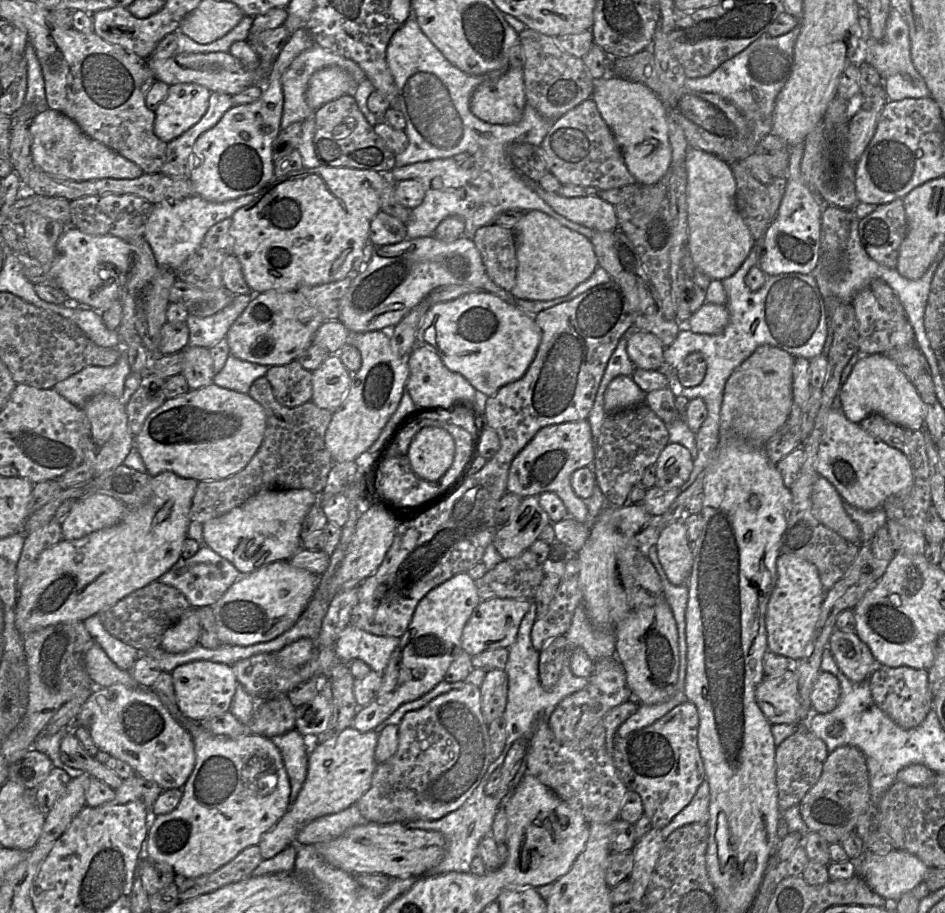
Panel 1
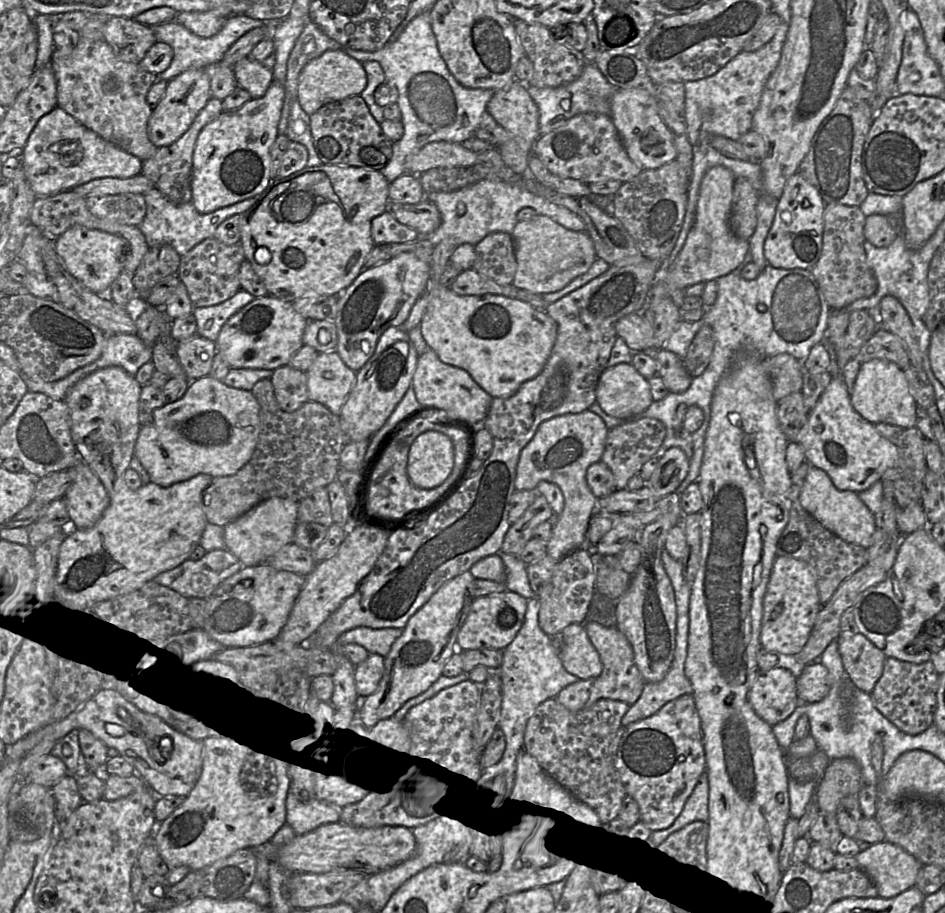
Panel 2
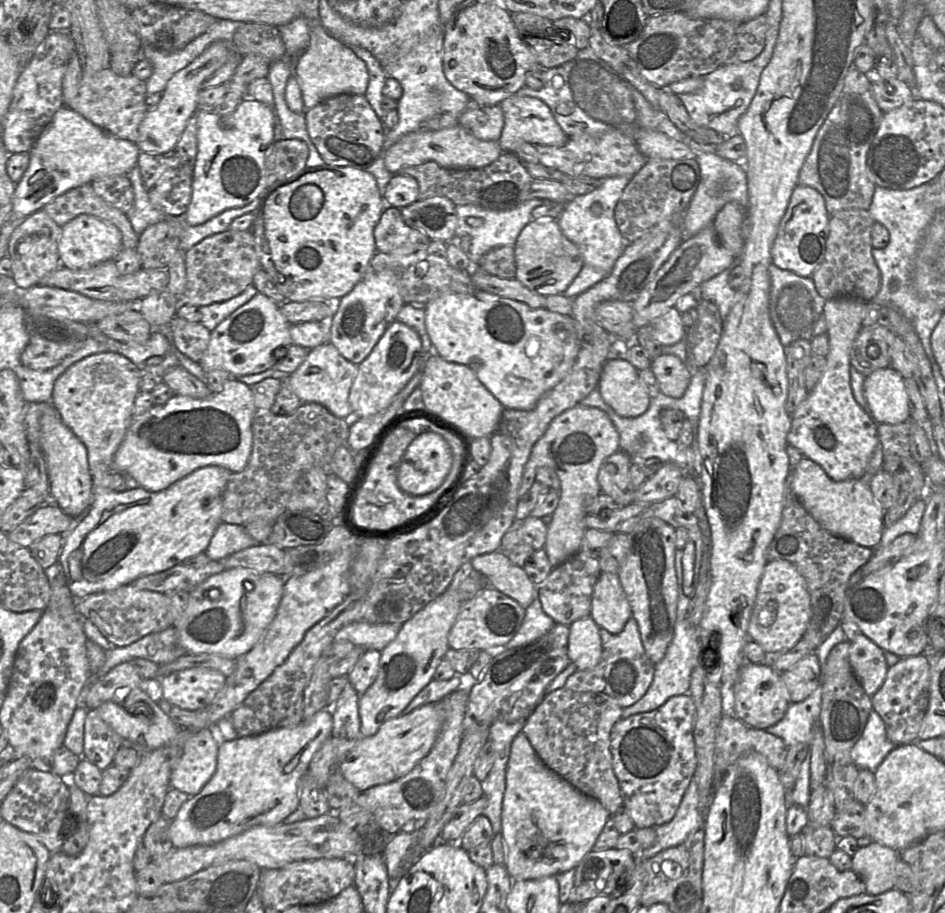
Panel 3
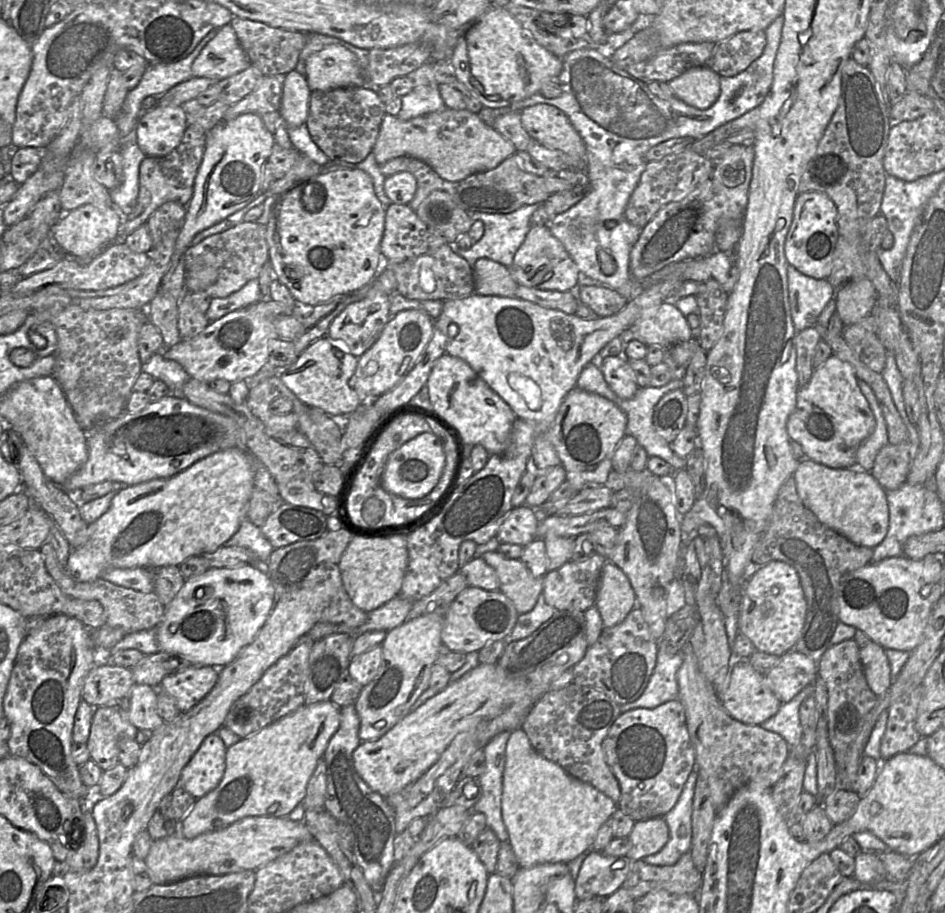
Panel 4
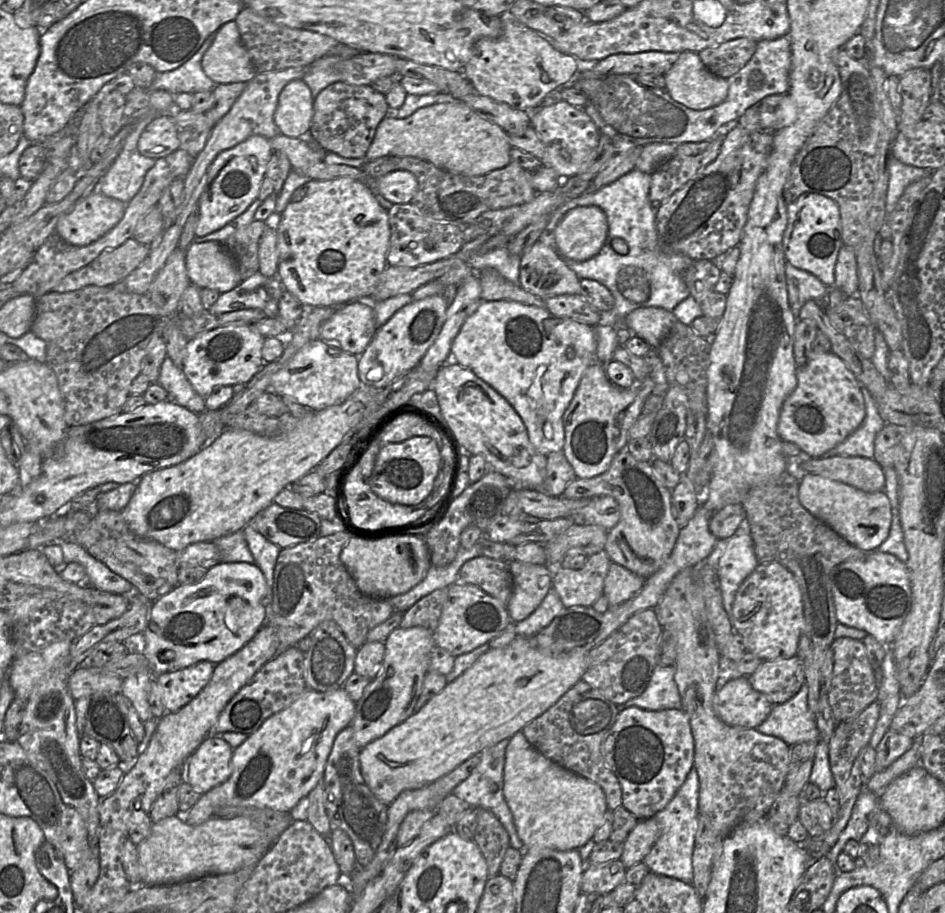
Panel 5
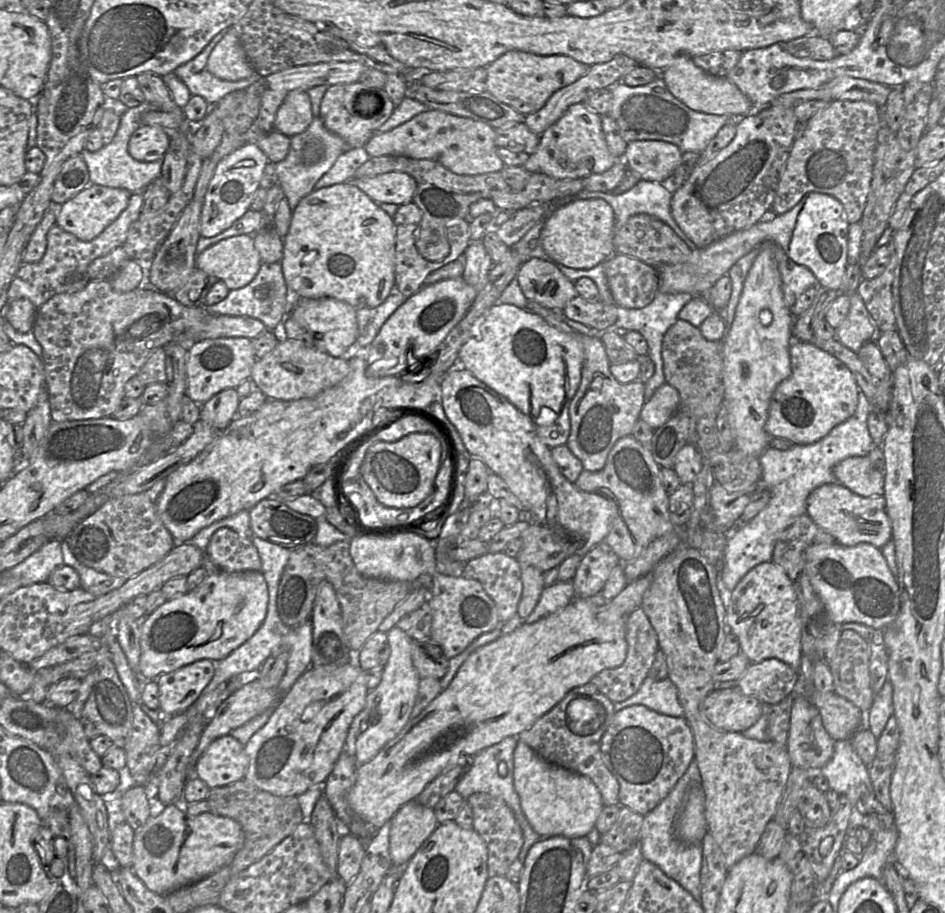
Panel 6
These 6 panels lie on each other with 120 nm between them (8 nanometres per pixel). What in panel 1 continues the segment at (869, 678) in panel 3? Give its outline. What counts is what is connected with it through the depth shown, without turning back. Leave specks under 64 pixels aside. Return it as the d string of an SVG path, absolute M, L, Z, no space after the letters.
M835 629L830 636L827 649L844 673L853 683L869 679L876 669L876 660L868 647L855 632Z

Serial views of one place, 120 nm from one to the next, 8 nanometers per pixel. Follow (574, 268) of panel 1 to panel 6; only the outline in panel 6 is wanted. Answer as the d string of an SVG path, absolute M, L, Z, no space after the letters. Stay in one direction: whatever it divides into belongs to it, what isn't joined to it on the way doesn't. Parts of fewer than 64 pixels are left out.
M531 258L523 262L516 279L528 300L535 301L555 311L562 312L565 305L578 295L575 282L569 280L554 263L539 258Z

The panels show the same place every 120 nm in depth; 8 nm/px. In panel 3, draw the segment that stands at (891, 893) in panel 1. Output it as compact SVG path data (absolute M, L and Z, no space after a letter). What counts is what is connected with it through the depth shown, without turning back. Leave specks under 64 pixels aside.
M873 841L870 845L859 847L852 857L852 870L862 879L866 886L866 893L879 895L894 889L896 880L896 864L900 858L900 852Z

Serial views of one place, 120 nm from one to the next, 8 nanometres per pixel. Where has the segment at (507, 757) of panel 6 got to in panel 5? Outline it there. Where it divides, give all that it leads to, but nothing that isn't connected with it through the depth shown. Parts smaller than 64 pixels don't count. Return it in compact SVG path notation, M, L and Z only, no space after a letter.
M503 739L497 744L484 749L480 753L480 763L471 775L457 785L452 793L467 802L471 808L484 808L490 810L502 823L509 834L510 846L525 851L523 842L518 837L514 819L504 798L504 766L505 753L509 739Z

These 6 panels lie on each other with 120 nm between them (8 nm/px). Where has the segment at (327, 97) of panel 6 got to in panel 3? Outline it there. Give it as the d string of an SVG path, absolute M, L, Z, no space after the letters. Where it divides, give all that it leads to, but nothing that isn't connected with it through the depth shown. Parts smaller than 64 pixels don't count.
M339 94L304 111L308 135L324 165L348 166L366 170L378 158L386 128L363 95Z

